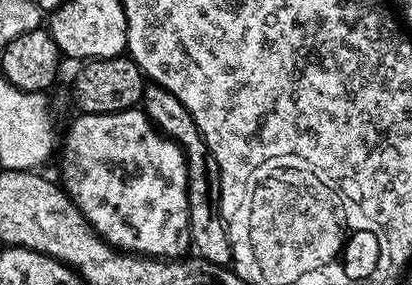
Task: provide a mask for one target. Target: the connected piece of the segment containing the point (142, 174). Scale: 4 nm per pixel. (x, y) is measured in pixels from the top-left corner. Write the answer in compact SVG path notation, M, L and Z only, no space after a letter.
M141 109L76 116L67 131L67 140L61 143L61 186L81 209L87 224L116 251L168 261L184 258L192 245L187 212L187 158L181 148L159 132Z

